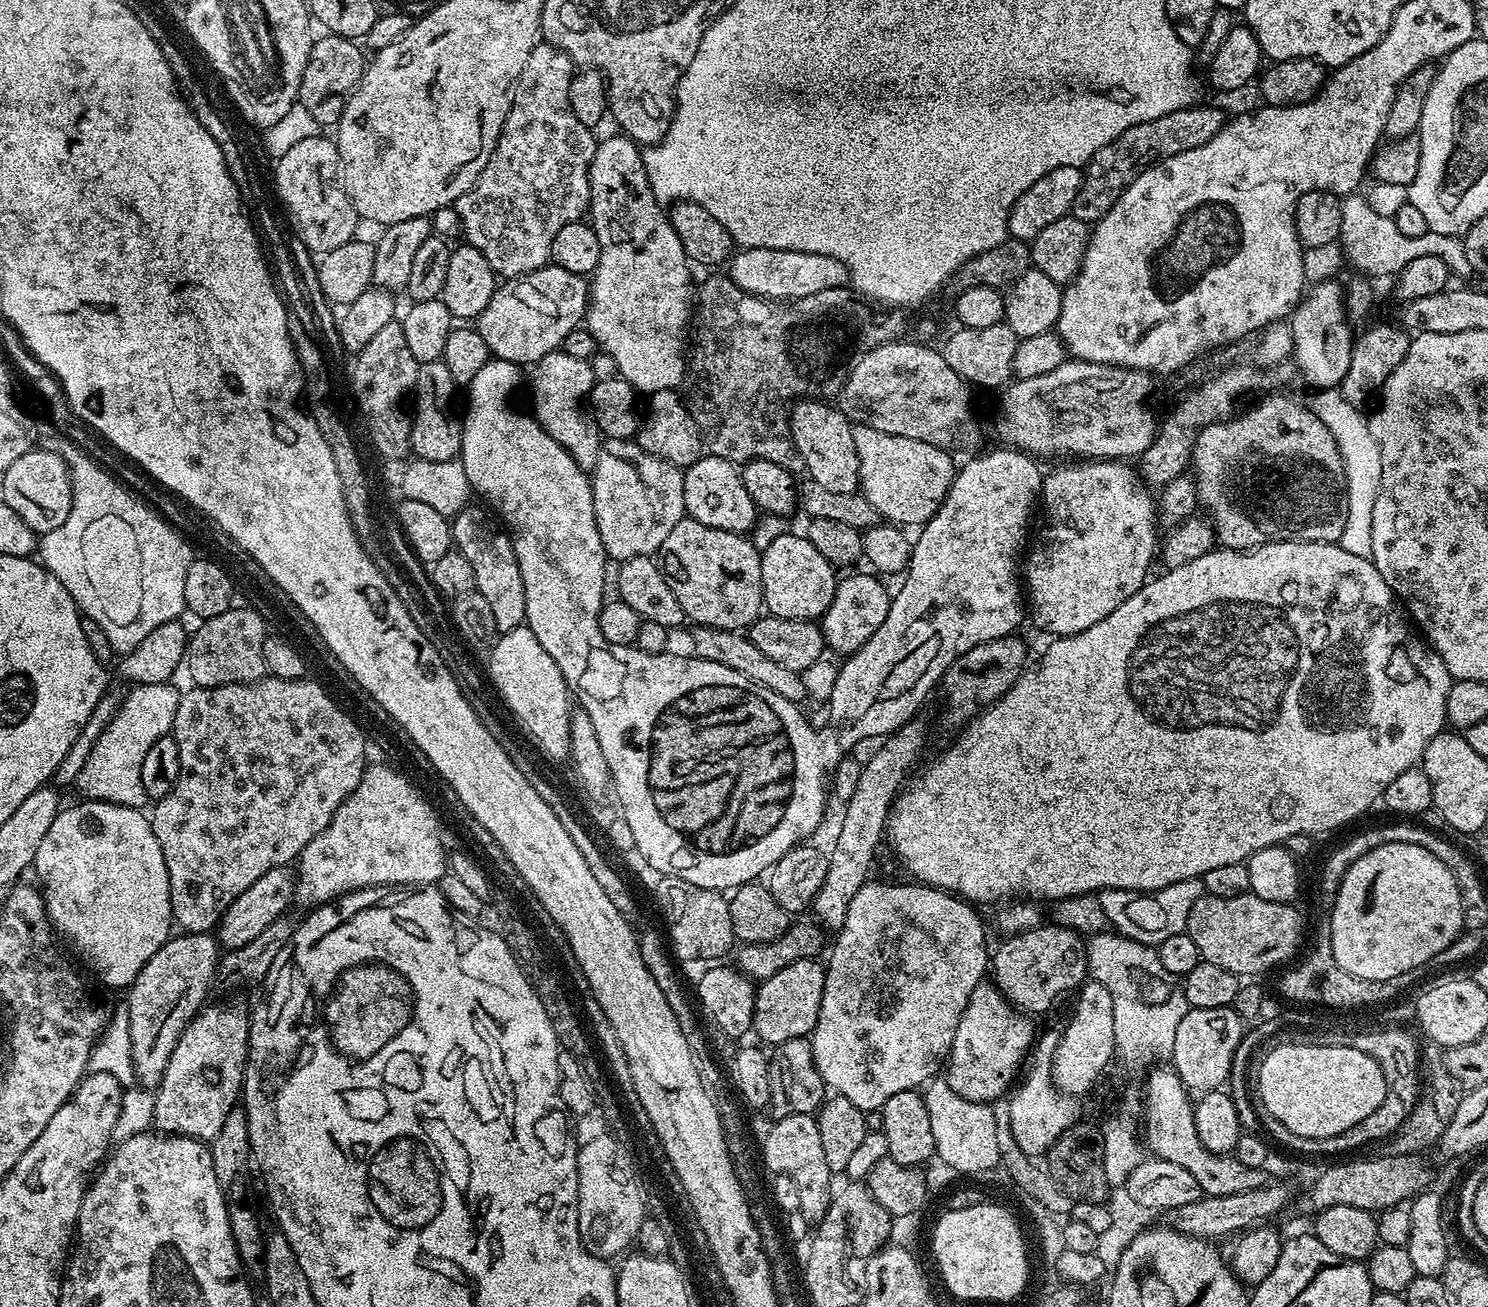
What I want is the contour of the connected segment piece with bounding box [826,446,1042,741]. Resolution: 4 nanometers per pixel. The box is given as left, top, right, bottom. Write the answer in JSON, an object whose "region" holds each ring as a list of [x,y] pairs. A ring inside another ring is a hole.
{"region":[[[1000,446],[997,452],[988,452],[985,456],[976,456],[968,465],[961,467],[957,471],[955,478],[944,502],[939,510],[919,529],[920,537],[914,540],[912,556],[909,558],[908,567],[899,581],[900,589],[894,592],[890,602],[890,610],[886,614],[886,622],[874,630],[870,642],[862,646],[857,652],[853,652],[841,663],[837,670],[837,678],[834,680],[834,688],[826,701],[828,716],[841,728],[848,732],[852,740],[872,740],[883,738],[902,727],[906,722],[910,722],[921,711],[924,699],[932,692],[932,687],[939,685],[943,681],[946,670],[953,664],[959,656],[966,654],[966,650],[974,650],[974,646],[985,644],[991,640],[997,640],[1003,636],[1013,635],[1017,631],[1016,627],[1026,620],[1026,600],[1022,595],[1022,553],[1025,551],[1024,539],[1028,536],[1028,523],[1032,520],[1032,507],[1037,507],[1038,497],[1042,492],[1042,471],[1036,465],[1038,462],[1035,455],[1013,450],[1008,446]]]}

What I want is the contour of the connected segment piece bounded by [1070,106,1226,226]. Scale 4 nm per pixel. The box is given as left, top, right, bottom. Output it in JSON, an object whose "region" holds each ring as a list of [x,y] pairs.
{"region":[[[1193,106],[1174,110],[1162,118],[1154,118],[1150,122],[1138,122],[1138,126],[1130,126],[1114,142],[1106,142],[1102,150],[1098,150],[1088,163],[1083,165],[1082,173],[1078,180],[1076,197],[1072,203],[1071,216],[1078,218],[1083,224],[1092,226],[1097,220],[1118,202],[1120,195],[1138,178],[1138,174],[1151,164],[1170,158],[1174,154],[1182,154],[1182,150],[1194,150],[1194,146],[1202,146],[1202,142],[1210,142],[1218,130],[1222,130],[1226,123],[1223,116],[1216,108],[1200,108]]]}

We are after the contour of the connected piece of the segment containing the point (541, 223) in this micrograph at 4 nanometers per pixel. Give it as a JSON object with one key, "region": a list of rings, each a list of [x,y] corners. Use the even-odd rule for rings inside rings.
{"region":[[[547,42],[537,43],[530,58],[526,58],[526,66],[522,66],[522,74],[518,74],[516,83],[512,85],[506,122],[496,148],[481,170],[476,185],[454,203],[463,239],[483,254],[497,277],[525,276],[545,267],[552,254],[554,234],[589,211],[588,167],[598,140],[592,137],[593,129],[582,126],[582,122],[574,118],[574,110],[570,110],[573,75],[572,59],[565,52]]]}

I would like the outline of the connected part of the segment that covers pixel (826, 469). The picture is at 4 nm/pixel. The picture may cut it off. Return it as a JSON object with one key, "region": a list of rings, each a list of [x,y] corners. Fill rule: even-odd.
{"region":[[[805,398],[791,405],[788,421],[792,441],[804,463],[804,472],[811,480],[833,494],[850,494],[859,489],[858,449],[854,446],[854,424],[847,412],[841,412],[835,403]]]}

